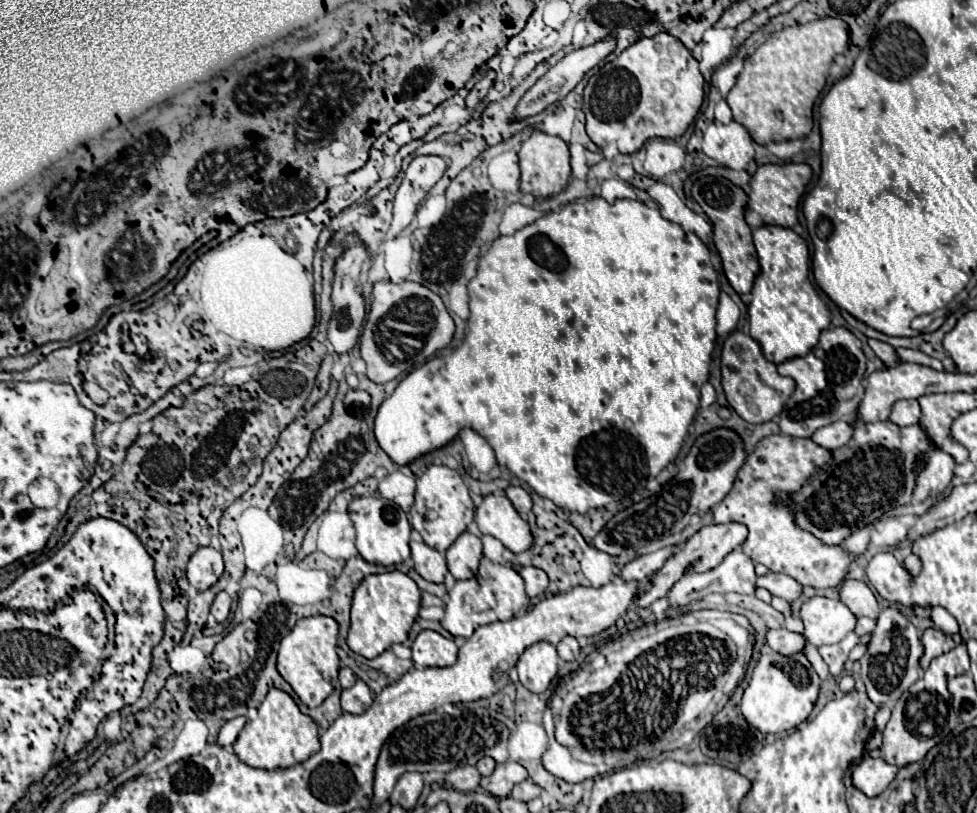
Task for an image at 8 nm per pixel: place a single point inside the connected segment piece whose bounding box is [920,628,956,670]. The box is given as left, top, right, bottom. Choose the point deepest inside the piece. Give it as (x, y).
(935, 642)

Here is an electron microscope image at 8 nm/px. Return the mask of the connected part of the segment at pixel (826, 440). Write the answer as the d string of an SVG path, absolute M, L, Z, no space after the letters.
M838 420L836 424L828 424L824 428L818 428L812 434L812 440L818 446L828 448L832 452L832 450L844 446L852 438L852 432L854 432L854 424L850 424L848 420Z

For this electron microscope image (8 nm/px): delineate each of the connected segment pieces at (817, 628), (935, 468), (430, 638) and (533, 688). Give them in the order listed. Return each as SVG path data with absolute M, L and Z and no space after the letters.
M814 596L800 608L804 636L810 644L824 646L840 642L856 626L856 616L840 600Z
M932 448L926 452L926 464L916 480L914 500L926 500L928 496L938 496L944 492L944 488L950 484L954 476L956 462L948 452Z
M424 630L412 644L412 660L416 668L452 666L458 658L458 646L454 640L440 636L438 632Z
M538 642L530 646L516 664L520 682L530 692L546 692L558 674L558 654L548 642Z

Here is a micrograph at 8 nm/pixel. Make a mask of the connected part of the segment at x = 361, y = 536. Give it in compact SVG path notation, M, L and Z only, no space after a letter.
M378 496L356 498L348 506L348 514L356 526L356 548L366 562L372 562L378 566L392 566L410 558L408 540L410 540L412 528L400 506Z

